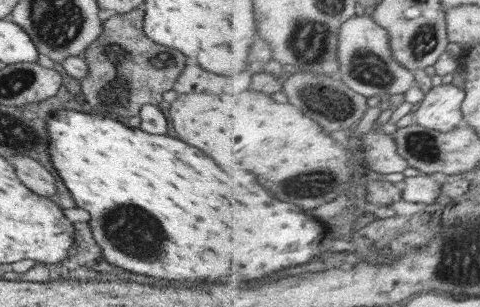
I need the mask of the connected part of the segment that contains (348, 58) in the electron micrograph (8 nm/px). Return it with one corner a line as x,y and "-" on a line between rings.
356,16
346,21
341,30
341,77
356,92
372,98
383,94
406,94
416,86
414,70
398,62
393,53
392,34
371,16

